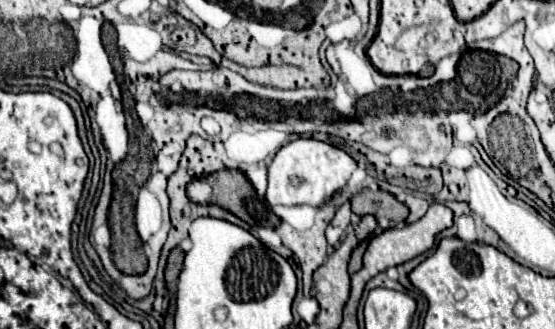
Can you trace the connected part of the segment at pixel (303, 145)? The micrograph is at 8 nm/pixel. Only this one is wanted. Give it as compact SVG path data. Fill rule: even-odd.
M298 138L292 140L290 144L282 146L270 168L268 168L268 190L266 190L266 200L268 204L284 204L284 206L298 206L298 204L308 204L308 206L320 206L330 200L330 196L346 184L350 178L352 170L356 168L356 162L340 148L318 142L318 140L306 140Z

